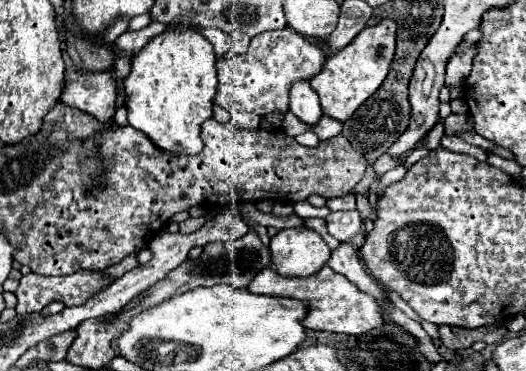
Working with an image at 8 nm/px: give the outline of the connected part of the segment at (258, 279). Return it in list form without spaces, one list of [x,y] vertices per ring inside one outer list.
[[[327,264],[315,276],[307,276],[307,278],[301,278],[301,276],[283,278],[271,266],[267,266],[253,278],[253,282],[247,286],[247,290],[253,294],[287,296],[287,298],[307,300],[309,312],[307,312],[307,318],[303,320],[303,326],[309,330],[325,330],[325,332],[359,336],[373,328],[381,328],[385,324],[381,302],[375,300],[373,296],[369,296],[367,292],[361,292],[351,280],[347,280],[339,272],[331,270]]]

